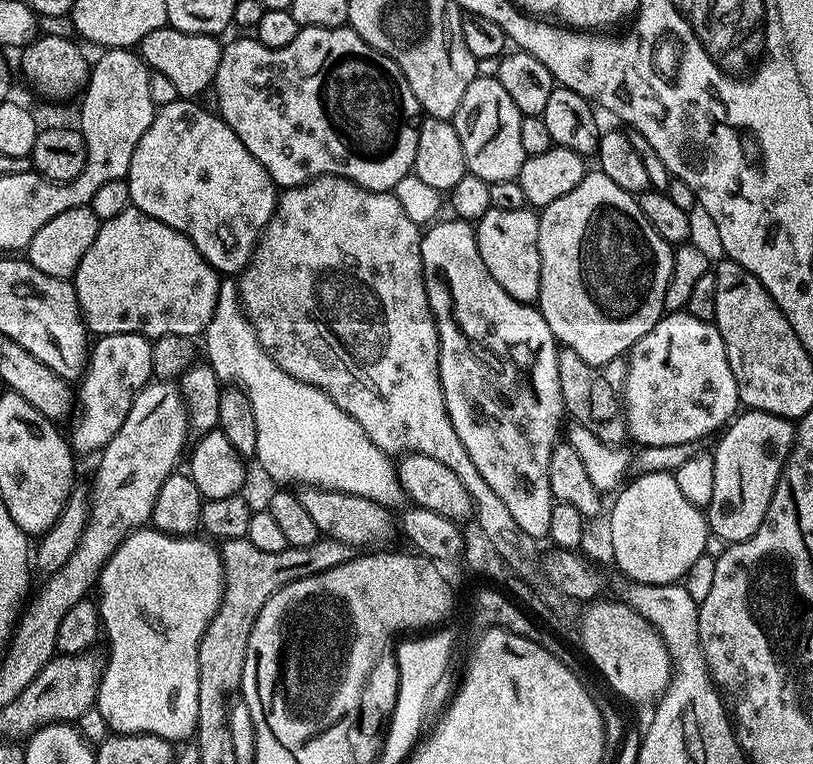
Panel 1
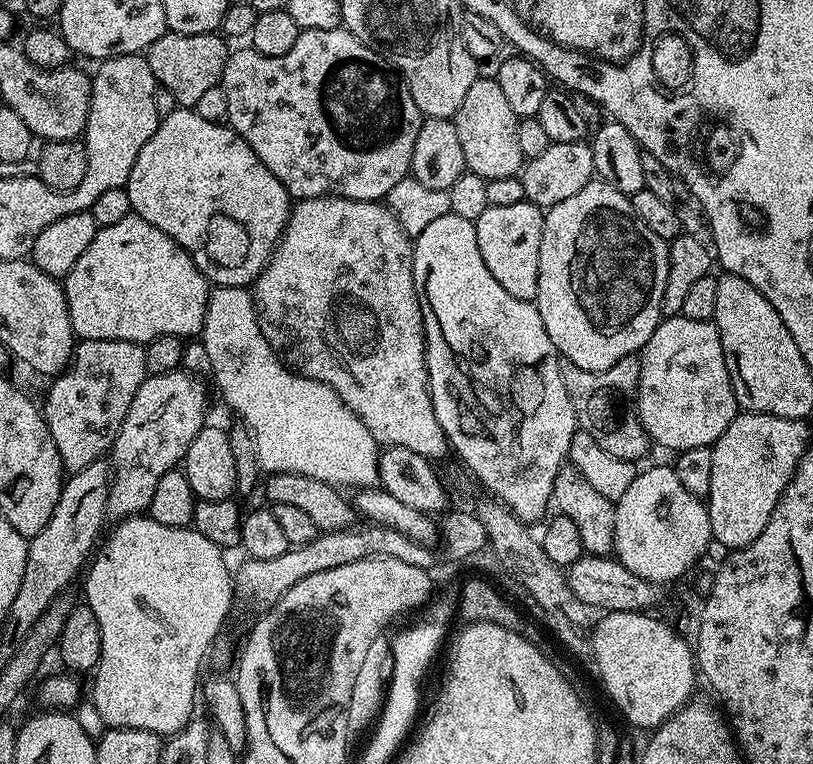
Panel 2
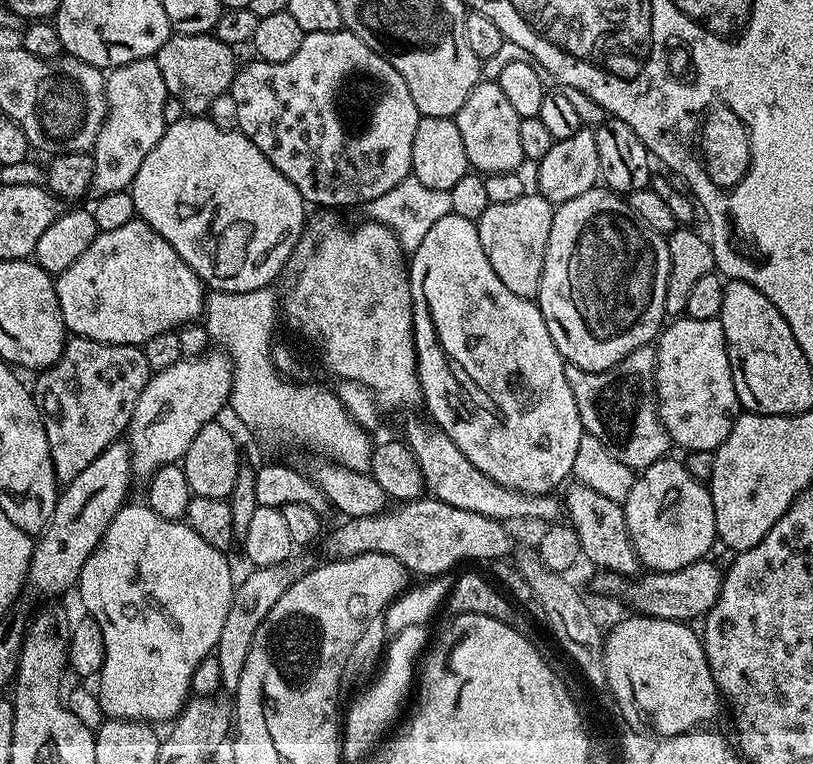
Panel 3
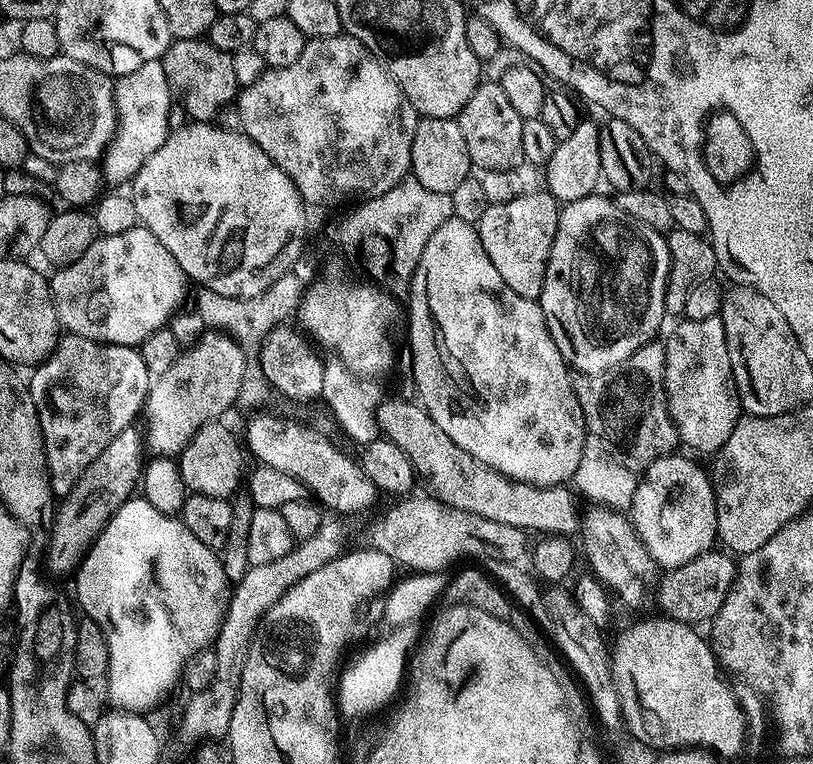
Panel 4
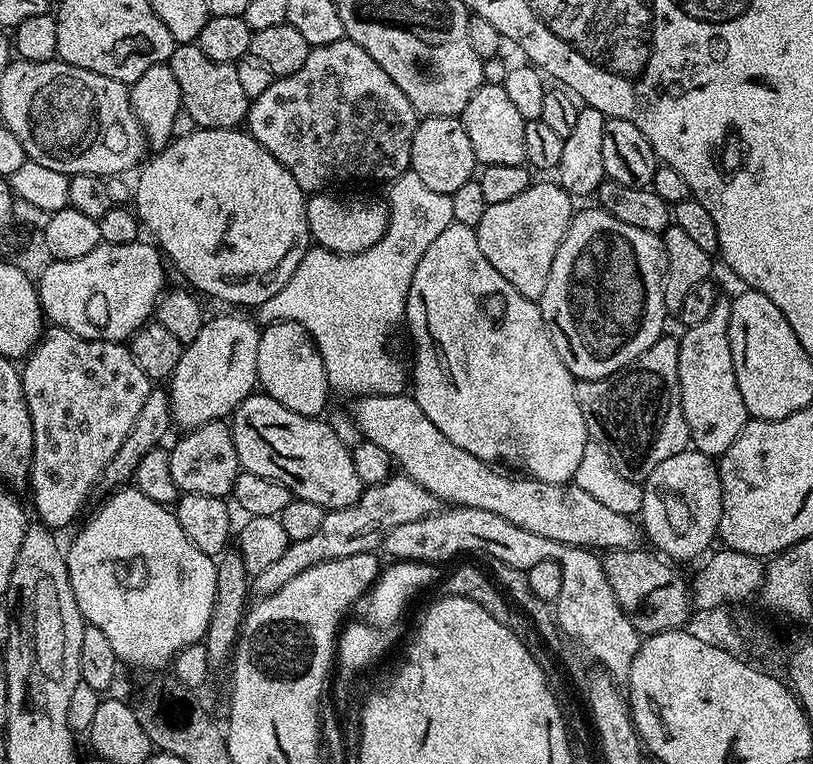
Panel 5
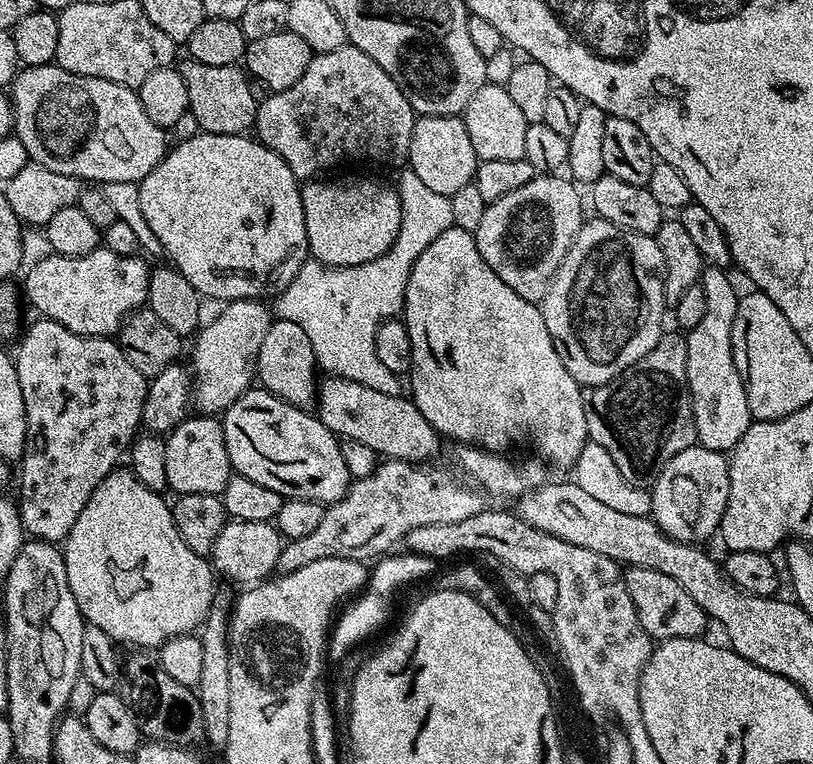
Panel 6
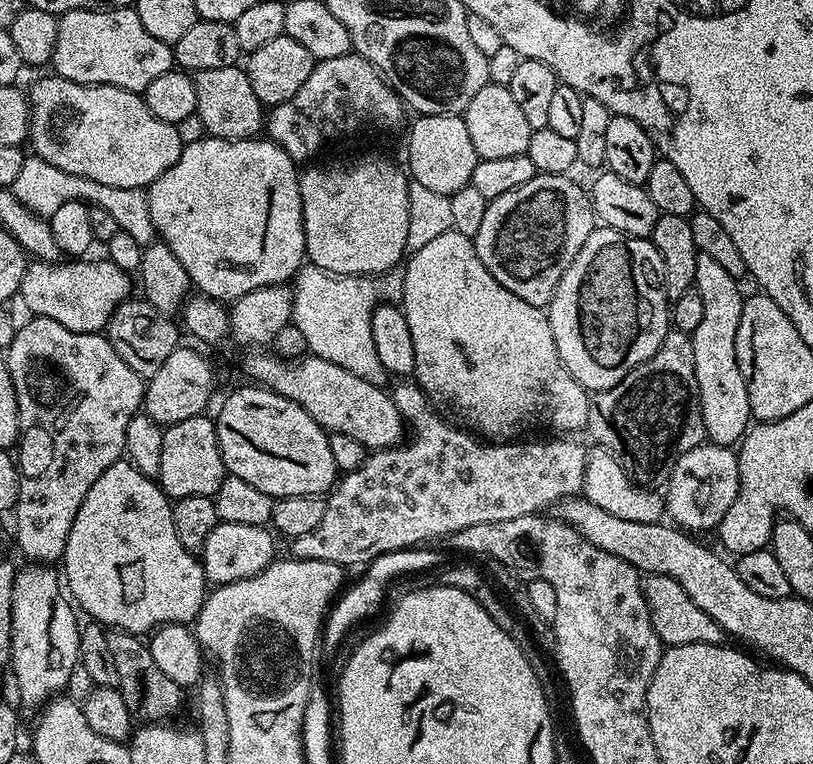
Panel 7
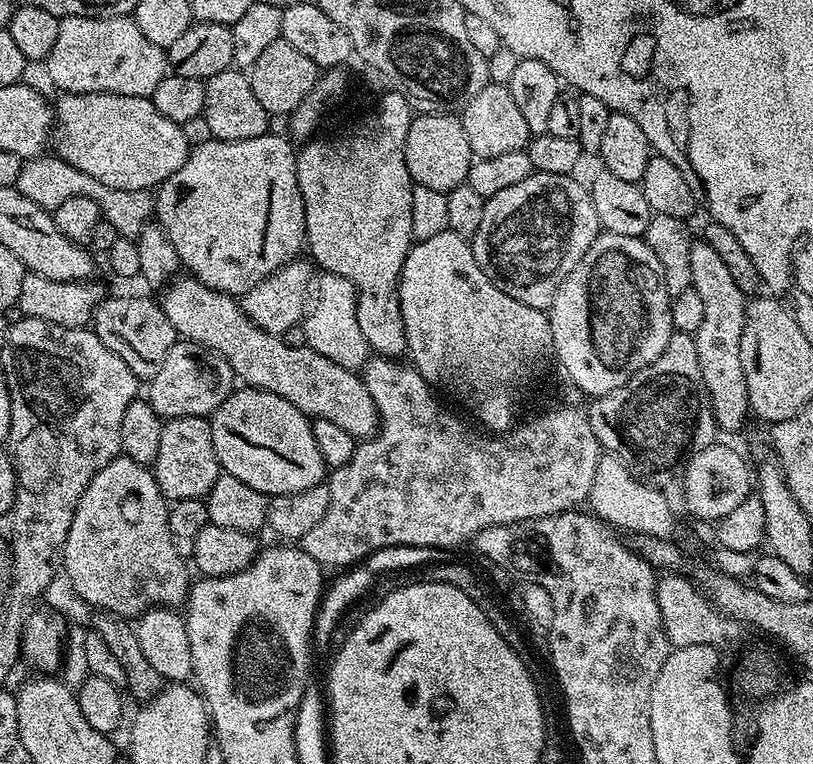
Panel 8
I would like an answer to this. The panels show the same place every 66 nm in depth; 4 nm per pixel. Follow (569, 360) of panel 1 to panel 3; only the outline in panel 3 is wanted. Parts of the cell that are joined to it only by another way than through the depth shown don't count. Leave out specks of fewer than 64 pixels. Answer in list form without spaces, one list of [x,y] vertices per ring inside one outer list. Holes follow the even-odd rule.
[[[643,344],[638,350],[626,354],[606,372],[587,372],[578,366],[565,363],[566,382],[570,382],[570,390],[574,394],[574,402],[578,402],[578,414],[582,418],[585,433],[598,438],[618,458],[618,462],[626,462],[634,470],[643,470],[656,460],[663,460],[669,455],[670,441],[664,424],[660,421],[660,409],[656,406],[656,350],[652,344]]]

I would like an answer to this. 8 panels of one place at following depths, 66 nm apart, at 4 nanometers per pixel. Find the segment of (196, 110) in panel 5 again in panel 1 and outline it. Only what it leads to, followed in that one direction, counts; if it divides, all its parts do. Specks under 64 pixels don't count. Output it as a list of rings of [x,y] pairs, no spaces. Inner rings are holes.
[[[165,26],[146,34],[138,45],[138,51],[144,63],[157,77],[160,76],[173,88],[180,98],[200,98],[207,88],[213,87],[220,59],[224,53],[221,41],[216,36],[207,36],[197,32],[183,32],[171,26]]]

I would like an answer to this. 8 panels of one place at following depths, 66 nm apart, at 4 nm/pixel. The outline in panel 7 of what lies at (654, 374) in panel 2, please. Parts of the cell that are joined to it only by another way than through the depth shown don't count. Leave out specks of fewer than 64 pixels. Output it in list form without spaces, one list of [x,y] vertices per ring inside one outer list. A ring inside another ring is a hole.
[[[697,255],[694,287],[698,294],[702,294],[703,303],[702,323],[690,335],[694,346],[694,374],[698,378],[704,434],[713,444],[736,446],[743,440],[753,419],[746,382],[736,361],[738,321],[742,318],[746,296],[740,293],[738,281],[726,274],[726,269],[709,256]]]

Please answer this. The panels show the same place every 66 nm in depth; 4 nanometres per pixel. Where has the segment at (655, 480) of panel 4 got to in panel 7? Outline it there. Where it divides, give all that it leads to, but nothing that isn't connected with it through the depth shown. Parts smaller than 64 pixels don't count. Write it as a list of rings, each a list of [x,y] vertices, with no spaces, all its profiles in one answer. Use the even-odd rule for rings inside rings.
[[[705,442],[697,446],[694,450],[690,450],[686,454],[682,454],[682,458],[678,458],[678,462],[672,471],[672,477],[666,485],[666,512],[670,517],[673,516],[675,523],[681,529],[687,530],[692,534],[700,534],[707,528],[715,529],[722,522],[722,518],[726,514],[726,510],[730,510],[730,506],[734,506],[734,498],[738,494],[738,486],[740,485],[740,457],[731,447],[723,444],[713,444]]]

